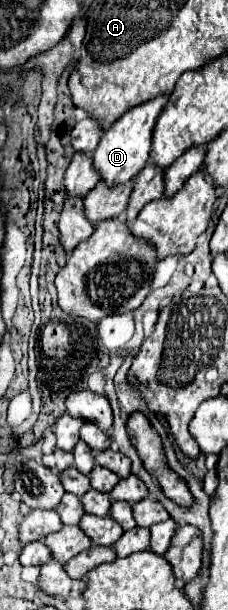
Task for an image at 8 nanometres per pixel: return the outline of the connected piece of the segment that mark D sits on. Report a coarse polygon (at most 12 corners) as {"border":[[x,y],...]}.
{"border":[[169,96],[123,114],[93,152],[113,188],[149,162],[151,134]]}

